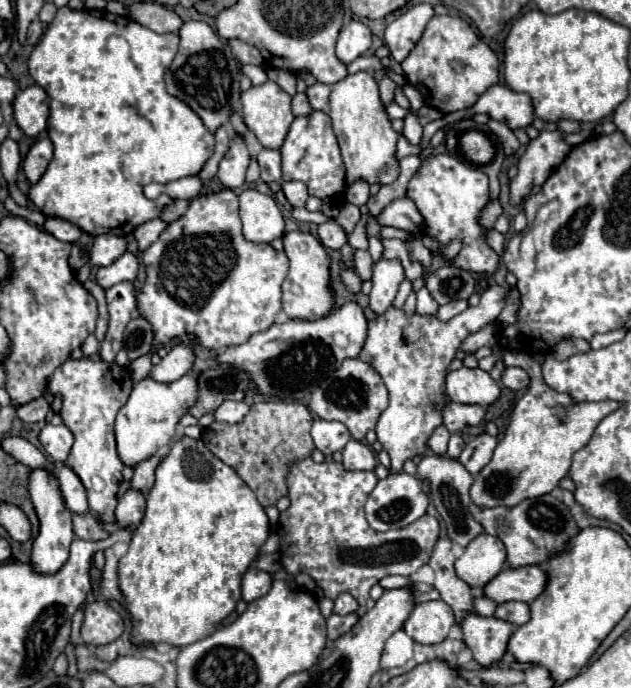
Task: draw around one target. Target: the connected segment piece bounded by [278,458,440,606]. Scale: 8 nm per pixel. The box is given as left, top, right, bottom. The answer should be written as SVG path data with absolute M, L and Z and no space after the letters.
M304 458L296 464L290 466L288 474L288 498L290 498L290 508L280 514L280 526L278 526L278 536L280 536L280 562L282 568L290 574L300 574L306 572L322 590L324 596L334 600L342 592L350 592L360 606L366 604L368 590L388 574L400 574L400 576L410 576L416 572L422 564L430 560L432 548L436 544L440 526L434 516L424 514L416 522L412 522L406 528L390 530L390 532L376 532L368 526L364 518L364 504L370 494L370 484L376 484L378 476L374 470L370 472L348 472L342 468L338 462L314 462L312 458Z

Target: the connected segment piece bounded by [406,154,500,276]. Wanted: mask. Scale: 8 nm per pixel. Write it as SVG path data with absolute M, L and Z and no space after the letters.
M448 154L422 158L422 166L410 180L406 196L416 204L418 212L422 214L426 234L438 240L440 246L448 246L454 240L462 242L462 250L458 252L456 258L446 258L440 250L432 250L436 258L444 258L450 266L458 266L466 272L474 272L482 276L490 276L498 270L500 256L486 244L486 232L478 224L480 212L490 202L488 176L482 170L462 164L460 160Z

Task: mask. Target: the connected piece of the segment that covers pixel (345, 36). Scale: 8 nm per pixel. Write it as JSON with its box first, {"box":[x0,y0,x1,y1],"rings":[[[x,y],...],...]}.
{"box":[336,18,372,64],"rings":[[[354,18],[340,30],[338,44],[336,44],[336,56],[344,64],[350,64],[354,58],[362,56],[370,48],[370,42],[372,42],[370,28],[362,20]]]}

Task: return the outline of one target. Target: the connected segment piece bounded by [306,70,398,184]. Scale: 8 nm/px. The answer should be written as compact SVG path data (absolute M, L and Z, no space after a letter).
M356 72L348 74L344 80L336 84L320 84L306 88L306 96L314 110L326 112L332 120L334 134L338 138L342 158L346 164L348 182L364 178L368 182L388 184L398 176L398 160L394 158L398 132L392 130L386 110L380 104L378 82L372 72Z

